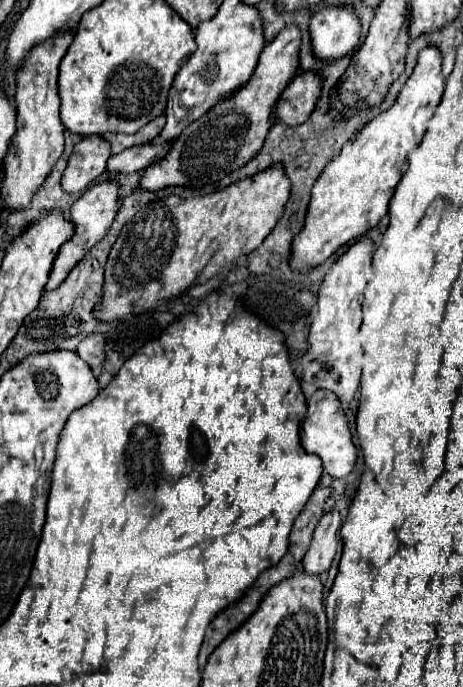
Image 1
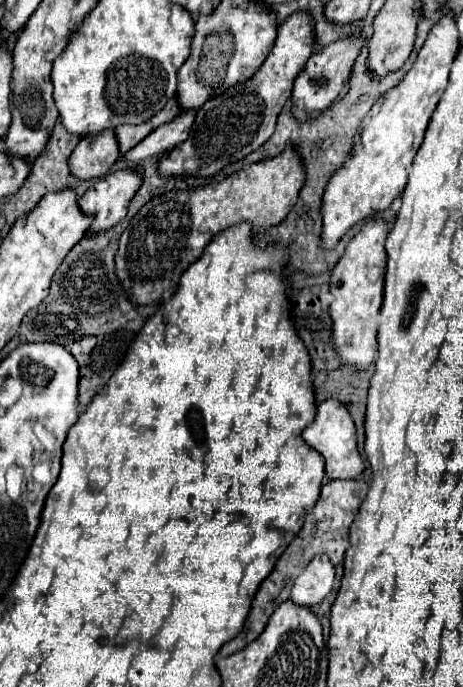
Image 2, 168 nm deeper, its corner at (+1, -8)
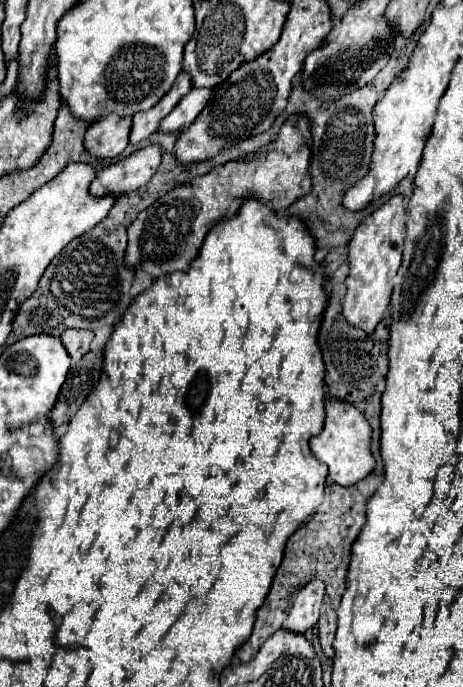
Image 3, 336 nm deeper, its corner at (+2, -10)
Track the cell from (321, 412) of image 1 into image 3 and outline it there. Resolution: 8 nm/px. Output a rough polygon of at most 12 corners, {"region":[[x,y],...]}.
{"region":[[327,401],[311,453],[339,485],[375,467],[373,431],[347,401]]}

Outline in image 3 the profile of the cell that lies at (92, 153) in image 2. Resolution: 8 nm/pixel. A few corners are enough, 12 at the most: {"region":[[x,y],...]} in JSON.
{"region":[[107,115],[89,125],[85,147],[117,157],[129,145],[131,117]]}

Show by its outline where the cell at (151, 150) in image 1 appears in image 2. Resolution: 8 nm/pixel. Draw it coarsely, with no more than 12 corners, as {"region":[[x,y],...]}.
{"region":[[194,111],[154,129],[124,161],[138,165],[186,141]]}

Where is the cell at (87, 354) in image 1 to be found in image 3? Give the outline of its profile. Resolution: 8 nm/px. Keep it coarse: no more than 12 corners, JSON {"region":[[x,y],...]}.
{"region":[[65,329],[61,341],[73,361],[89,351],[93,331]]}

